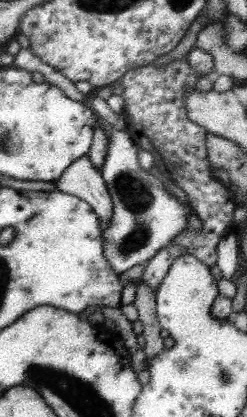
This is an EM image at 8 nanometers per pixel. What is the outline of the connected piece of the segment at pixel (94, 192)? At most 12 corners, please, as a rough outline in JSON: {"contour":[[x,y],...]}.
{"contour":[[87,154],[74,160],[54,188],[84,200],[104,229],[112,198]]}

